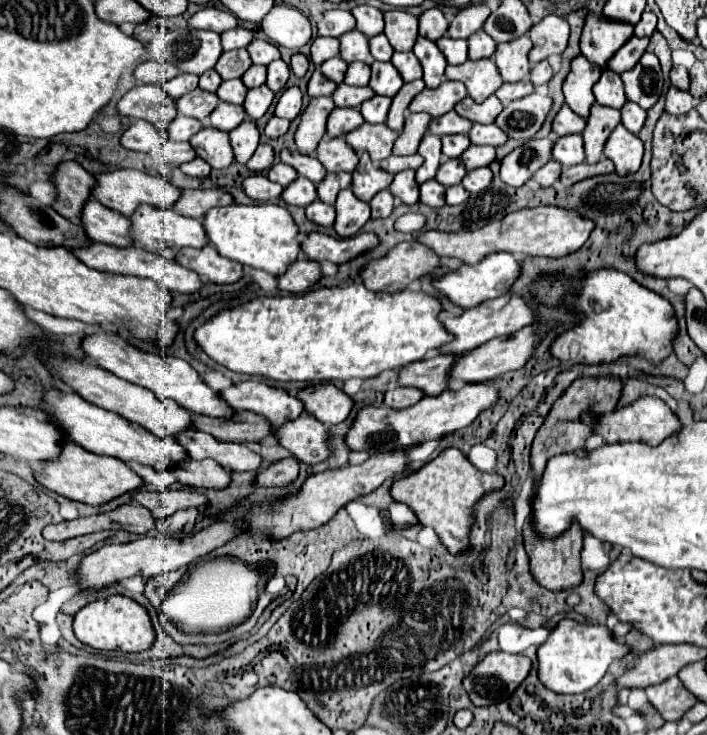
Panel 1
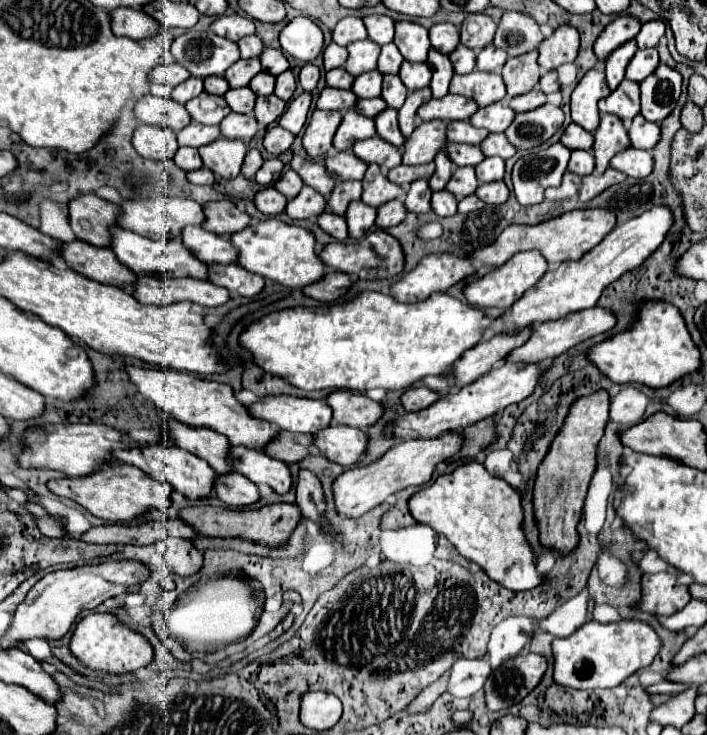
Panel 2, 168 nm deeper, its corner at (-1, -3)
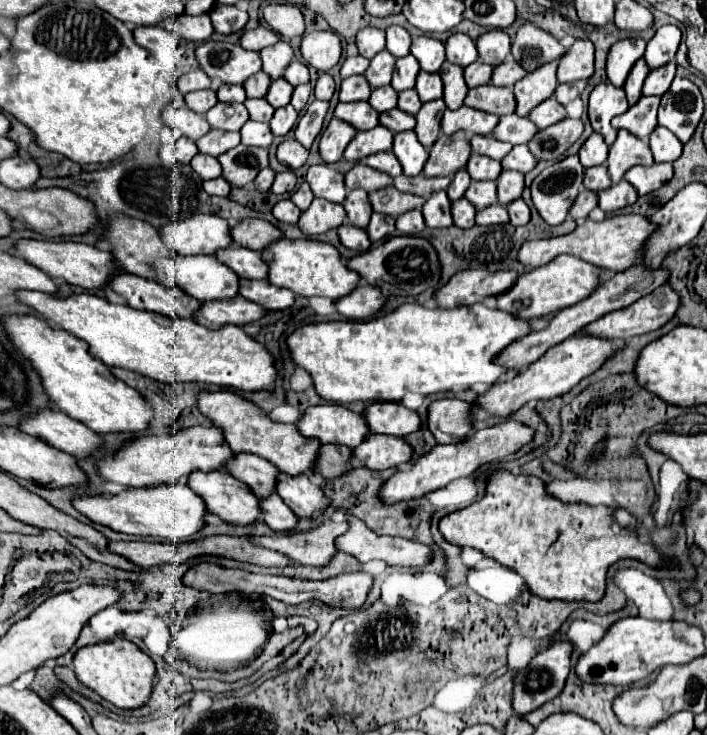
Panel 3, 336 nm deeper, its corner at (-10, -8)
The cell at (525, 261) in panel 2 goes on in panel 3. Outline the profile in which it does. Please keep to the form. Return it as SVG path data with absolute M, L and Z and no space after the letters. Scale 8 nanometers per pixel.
M560 254L554 260L550 260L548 264L520 274L520 278L516 280L516 284L510 290L496 296L496 308L510 312L512 316L516 316L520 320L558 312L560 308L572 306L572 304L584 300L586 296L590 296L590 292L594 292L600 284L600 280L598 280L600 272L602 272L600 268L596 268L584 260Z

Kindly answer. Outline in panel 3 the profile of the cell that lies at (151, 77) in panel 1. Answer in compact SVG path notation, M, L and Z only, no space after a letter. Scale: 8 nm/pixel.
M192 70L176 80L176 86L182 94L188 94L192 90L204 90L210 88L210 78L202 70Z

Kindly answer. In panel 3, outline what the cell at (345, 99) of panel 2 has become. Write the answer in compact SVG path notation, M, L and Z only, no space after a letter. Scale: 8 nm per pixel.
M338 102L334 116L352 124L356 130L370 130L378 126L378 112L368 102Z

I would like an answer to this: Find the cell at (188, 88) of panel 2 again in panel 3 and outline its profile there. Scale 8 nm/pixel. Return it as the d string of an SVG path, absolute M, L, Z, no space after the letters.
M196 90L196 92L186 94L184 98L186 98L186 106L188 106L190 110L198 112L198 114L208 112L208 108L218 102L214 90Z

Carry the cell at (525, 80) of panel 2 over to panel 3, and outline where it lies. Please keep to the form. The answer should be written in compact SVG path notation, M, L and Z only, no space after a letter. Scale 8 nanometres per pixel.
M548 62L534 72L528 72L522 80L514 84L514 96L516 96L516 114L528 116L530 108L538 106L542 100L554 94L558 82L556 82L556 66L558 62Z

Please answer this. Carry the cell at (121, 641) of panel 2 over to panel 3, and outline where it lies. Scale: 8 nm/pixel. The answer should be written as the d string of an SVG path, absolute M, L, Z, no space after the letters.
M116 638L100 644L82 646L74 654L74 672L82 684L98 692L116 708L130 710L148 702L152 680L156 676L156 666L154 666L154 660L148 654L144 654L134 642Z

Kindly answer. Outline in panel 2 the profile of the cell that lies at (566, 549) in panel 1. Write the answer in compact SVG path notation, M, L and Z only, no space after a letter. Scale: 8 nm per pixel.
M597 391L593 395L581 397L573 403L565 425L555 437L547 457L543 459L537 481L533 489L533 505L537 527L541 531L541 543L559 553L571 553L579 543L577 525L583 515L583 503L597 465L597 445L603 437L605 425L609 421L609 395Z

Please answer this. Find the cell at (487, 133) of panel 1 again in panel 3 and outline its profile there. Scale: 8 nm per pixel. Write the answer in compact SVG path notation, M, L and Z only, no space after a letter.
M514 146L504 158L502 158L502 168L504 170L518 170L522 174L530 172L536 166L536 158L530 154L528 146Z

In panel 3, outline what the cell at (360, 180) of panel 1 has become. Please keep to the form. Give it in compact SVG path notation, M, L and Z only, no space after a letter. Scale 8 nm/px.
M394 186L374 190L374 192L368 194L368 198L370 198L370 204L372 204L374 212L382 212L382 214L388 214L392 218L400 216L402 212L422 208L422 204L424 204L422 196L400 192Z

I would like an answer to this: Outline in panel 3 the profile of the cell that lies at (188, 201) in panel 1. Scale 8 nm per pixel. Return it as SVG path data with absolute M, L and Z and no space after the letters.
M246 218L230 228L232 242L250 250L262 250L266 244L282 238L280 230L266 220Z

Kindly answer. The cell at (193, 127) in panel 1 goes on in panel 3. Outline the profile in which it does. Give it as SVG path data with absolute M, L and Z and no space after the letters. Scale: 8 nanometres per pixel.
M214 128L208 134L204 134L200 140L196 140L198 150L208 156L220 156L238 144L240 144L240 132L224 132Z

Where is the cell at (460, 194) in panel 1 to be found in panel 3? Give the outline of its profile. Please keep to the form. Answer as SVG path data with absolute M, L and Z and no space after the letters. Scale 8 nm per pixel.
M492 204L476 212L476 224L488 226L488 224L504 224L504 222L508 222L508 212L502 204Z

